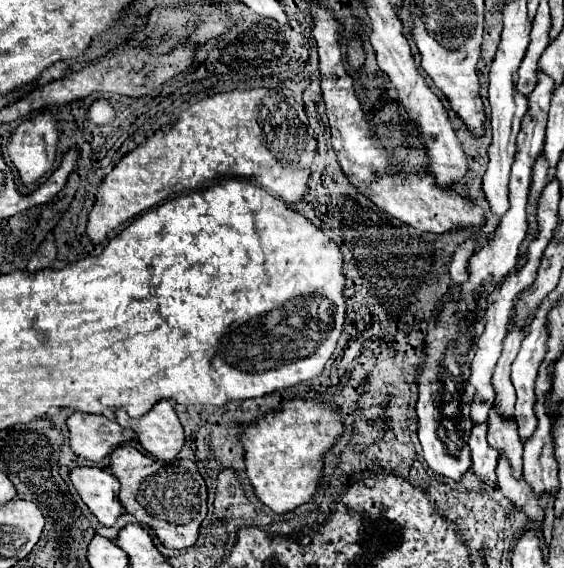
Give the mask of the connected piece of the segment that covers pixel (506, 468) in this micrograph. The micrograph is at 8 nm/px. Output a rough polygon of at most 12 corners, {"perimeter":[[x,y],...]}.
{"perimeter":[[499,457],[497,481],[501,491],[519,505],[529,519],[541,521],[531,485],[515,479],[507,457]]}

